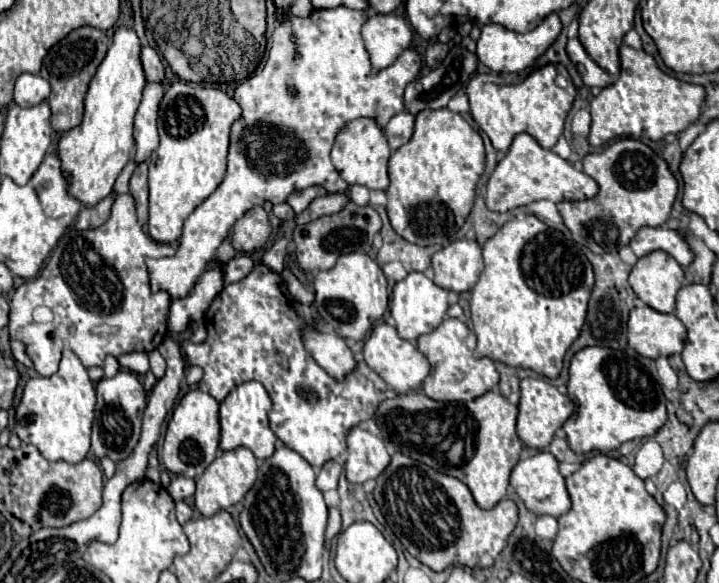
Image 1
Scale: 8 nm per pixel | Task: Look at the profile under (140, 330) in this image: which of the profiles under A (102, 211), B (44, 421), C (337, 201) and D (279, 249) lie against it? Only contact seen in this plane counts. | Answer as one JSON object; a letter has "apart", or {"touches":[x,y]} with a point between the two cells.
{"A":{"touches":[99,225]},"B":{"touches":[60,362]},"C":"apart","D":"apart"}

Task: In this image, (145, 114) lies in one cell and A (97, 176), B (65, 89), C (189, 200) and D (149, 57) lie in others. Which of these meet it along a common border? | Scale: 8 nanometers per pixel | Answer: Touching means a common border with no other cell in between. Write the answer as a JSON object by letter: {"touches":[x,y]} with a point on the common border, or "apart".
{"A":{"touches":[134,118]},"B":"apart","C":{"touches":[157,125]},"D":{"touches":[156,82]}}

